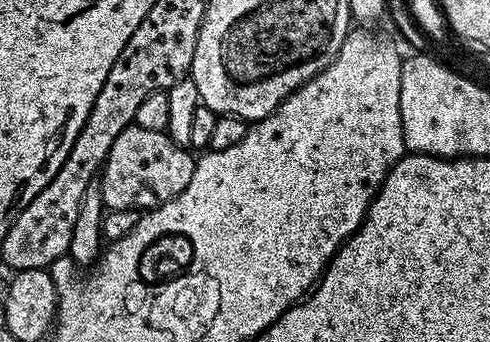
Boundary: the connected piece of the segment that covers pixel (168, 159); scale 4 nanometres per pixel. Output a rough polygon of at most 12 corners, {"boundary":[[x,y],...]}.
{"boundary":[[127,126],[99,187],[107,210],[154,208],[193,180],[196,155]]}

